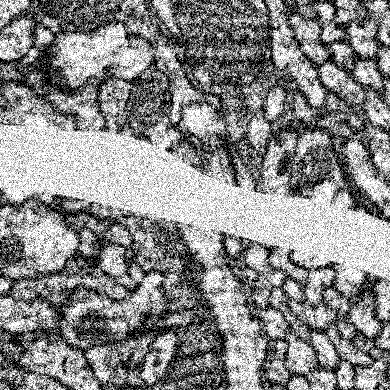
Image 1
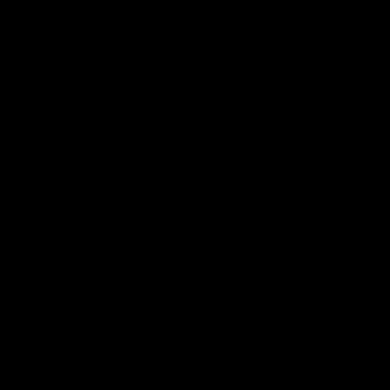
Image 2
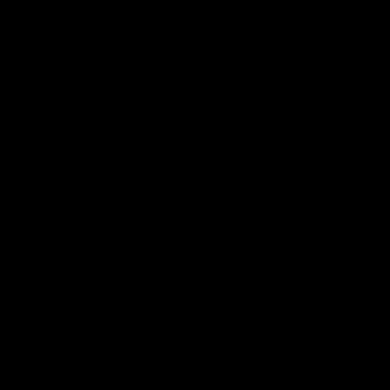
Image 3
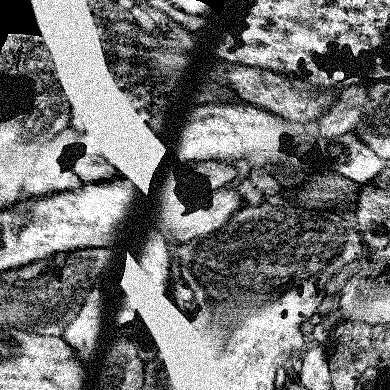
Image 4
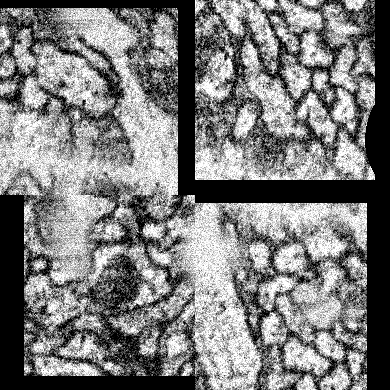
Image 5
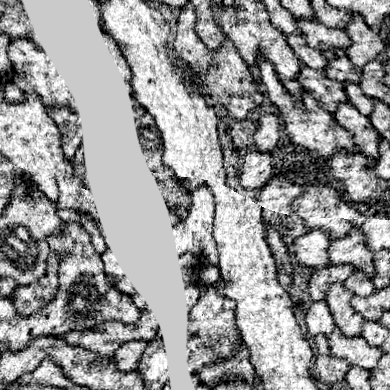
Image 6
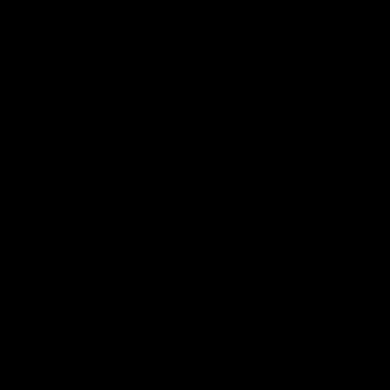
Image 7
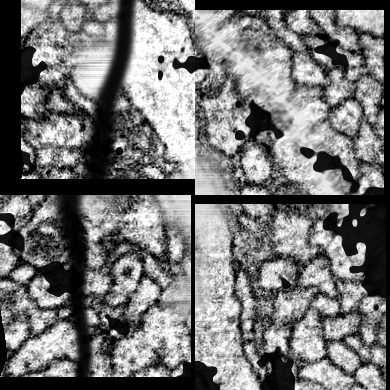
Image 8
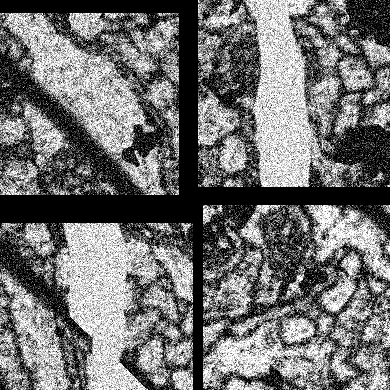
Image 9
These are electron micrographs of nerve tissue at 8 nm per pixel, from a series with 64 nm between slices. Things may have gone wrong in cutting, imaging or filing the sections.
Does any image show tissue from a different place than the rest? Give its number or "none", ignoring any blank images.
4

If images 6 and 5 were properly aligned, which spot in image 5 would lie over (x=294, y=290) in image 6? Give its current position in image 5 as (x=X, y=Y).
(x=250, y=302)

